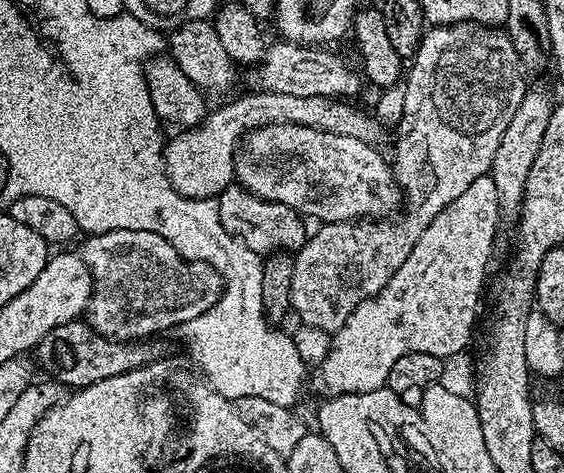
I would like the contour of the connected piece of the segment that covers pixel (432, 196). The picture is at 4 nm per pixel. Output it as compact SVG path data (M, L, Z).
M458 22L426 29L421 47L411 59L410 66L413 67L410 70L408 67L404 79L407 94L403 118L395 129L397 143L393 146L393 158L391 154L393 178L401 189L403 209L392 220L326 222L318 225L318 230L314 234L312 231L301 246L305 250L305 262L294 269L291 276L291 310L317 330L335 332L343 328L343 324L347 324L347 316L351 316L359 304L374 298L387 280L395 276L403 260L411 256L411 248L415 248L419 236L427 232L431 220L435 220L435 216L439 216L451 200L459 200L459 196L463 196L475 180L486 177L492 171L499 140L503 140L503 132L507 132L511 116L515 116L519 104L523 104L527 89L527 74L512 40L504 29L495 26Z

